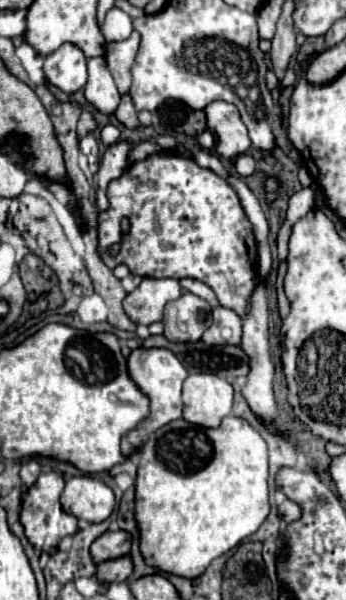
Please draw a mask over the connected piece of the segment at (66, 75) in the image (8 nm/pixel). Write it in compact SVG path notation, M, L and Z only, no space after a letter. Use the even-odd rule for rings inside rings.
M64 43L54 53L46 55L44 73L52 85L72 95L80 91L88 77L88 57L74 43Z

